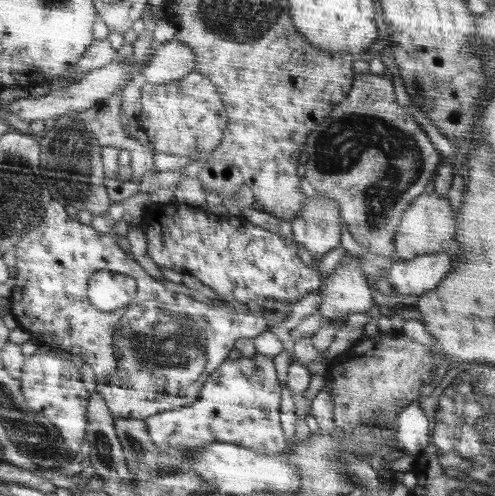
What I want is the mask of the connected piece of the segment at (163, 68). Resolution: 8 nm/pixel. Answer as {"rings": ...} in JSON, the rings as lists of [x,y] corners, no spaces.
{"rings":[[[180,41],[159,45],[151,64],[144,72],[148,83],[155,85],[179,81],[197,70],[198,57],[194,49]]]}

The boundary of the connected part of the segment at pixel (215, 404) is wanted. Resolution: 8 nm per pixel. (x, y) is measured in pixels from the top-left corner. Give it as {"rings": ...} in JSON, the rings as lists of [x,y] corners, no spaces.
{"rings":[[[256,353],[252,358],[228,359],[205,384],[198,402],[178,410],[167,410],[156,416],[150,416],[145,421],[149,423],[149,435],[166,455],[163,458],[165,464],[175,468],[174,474],[184,472],[184,449],[192,449],[193,446],[233,442],[256,454],[266,454],[266,456],[276,456],[286,450],[286,438],[280,428],[280,384],[276,380],[272,357],[260,353]]]}

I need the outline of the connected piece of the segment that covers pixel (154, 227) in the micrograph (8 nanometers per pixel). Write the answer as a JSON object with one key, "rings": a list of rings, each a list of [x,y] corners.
{"rings":[[[160,203],[149,206],[141,223],[139,223],[148,240],[149,249],[147,254],[159,266],[172,268],[180,274],[193,274],[196,278],[202,280],[214,290],[221,294],[220,298],[230,298],[238,300],[246,305],[248,302],[255,302],[260,307],[264,303],[276,300],[278,303],[290,303],[294,305],[297,300],[304,298],[308,292],[316,291],[320,286],[320,276],[318,276],[318,265],[308,268],[304,262],[296,256],[298,246],[290,238],[280,238],[276,234],[266,232],[260,226],[248,224],[246,220],[240,220],[240,217],[218,216],[207,210],[195,209],[186,204],[178,203]]]}

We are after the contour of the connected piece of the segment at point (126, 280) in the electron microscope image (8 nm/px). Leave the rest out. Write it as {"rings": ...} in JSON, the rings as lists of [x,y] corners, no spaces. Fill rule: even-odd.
{"rings":[[[100,270],[90,279],[89,295],[99,310],[112,312],[132,304],[138,289],[139,282],[134,275]]]}

